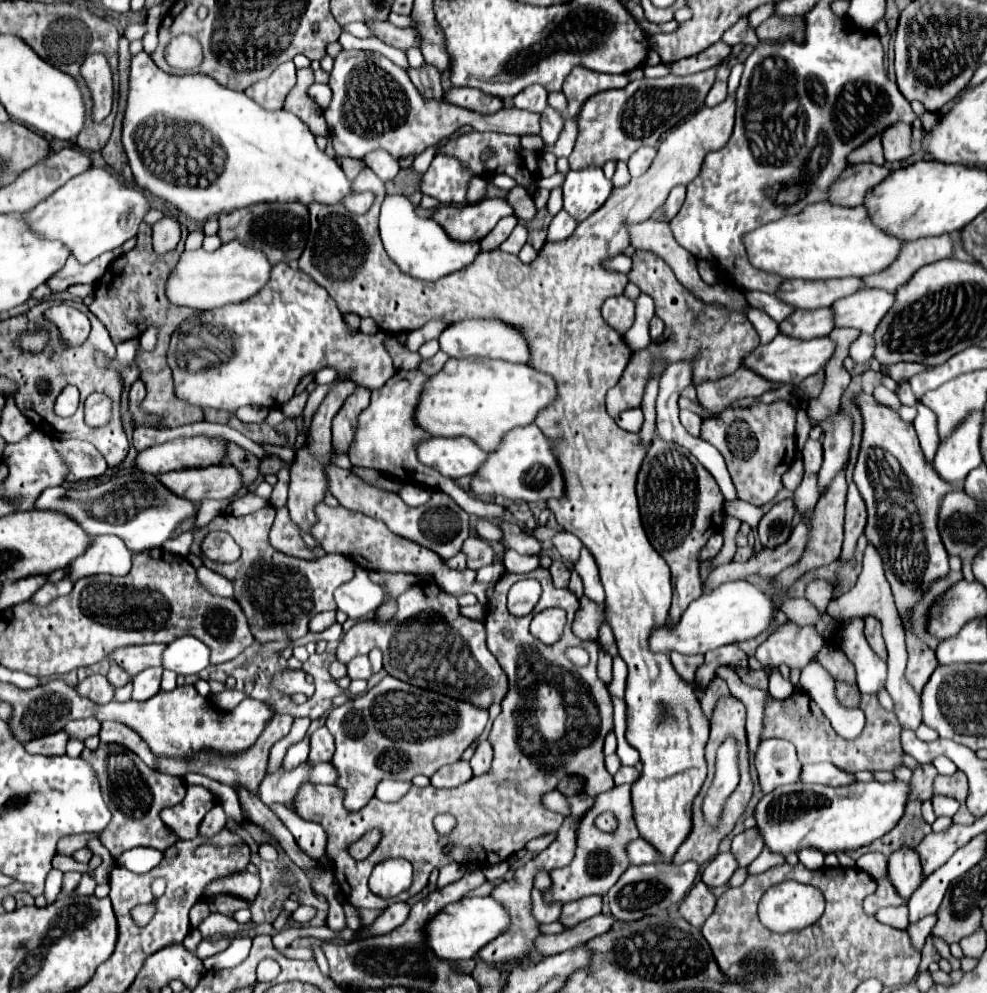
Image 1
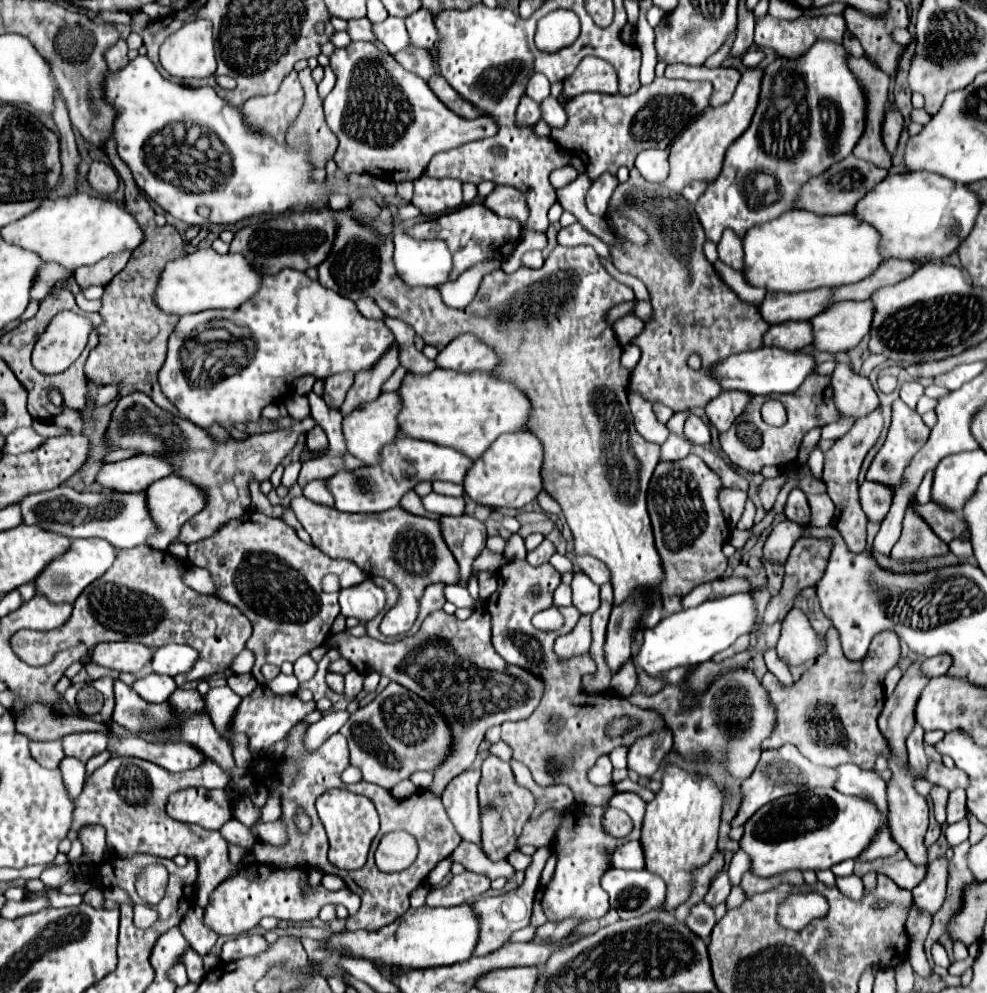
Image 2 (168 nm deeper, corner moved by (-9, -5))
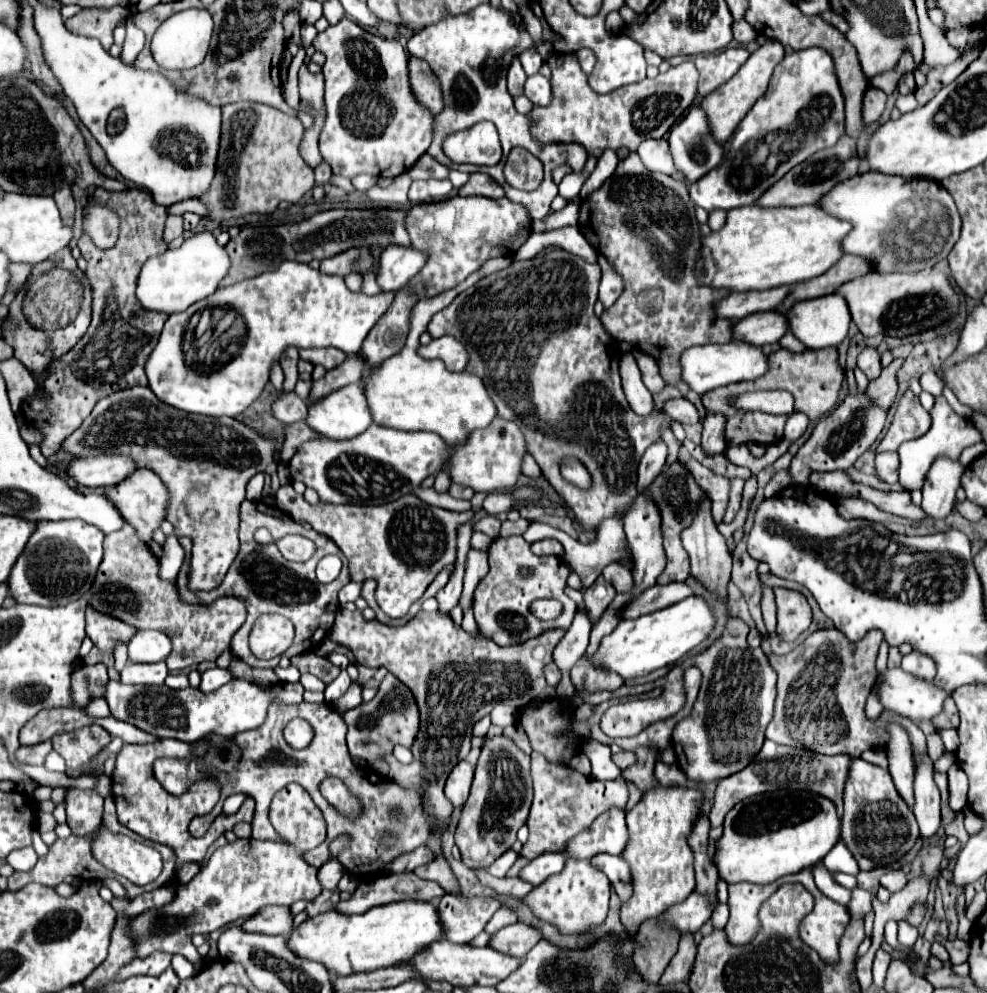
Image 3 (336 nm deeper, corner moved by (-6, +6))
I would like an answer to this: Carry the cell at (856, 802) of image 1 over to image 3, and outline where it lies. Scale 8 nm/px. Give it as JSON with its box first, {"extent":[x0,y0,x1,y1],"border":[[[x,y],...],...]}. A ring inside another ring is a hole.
{"extent":[713,791,841,885],"border":[[[769,791],[761,795],[753,795],[737,803],[725,817],[723,835],[715,843],[713,863],[719,871],[719,877],[725,883],[757,883],[767,885],[779,877],[799,873],[801,869],[817,865],[839,841],[841,835],[841,819],[833,809],[831,801],[825,801],[821,795],[813,795],[807,791]]]}

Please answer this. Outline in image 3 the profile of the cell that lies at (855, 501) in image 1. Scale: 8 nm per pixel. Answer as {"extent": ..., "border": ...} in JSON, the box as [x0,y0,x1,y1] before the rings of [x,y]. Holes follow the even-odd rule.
{"extent":[875,451,899,483],"border":[[[897,451],[879,453],[875,459],[875,465],[877,465],[877,475],[883,481],[897,483],[897,477],[899,477],[899,455],[897,455]]]}

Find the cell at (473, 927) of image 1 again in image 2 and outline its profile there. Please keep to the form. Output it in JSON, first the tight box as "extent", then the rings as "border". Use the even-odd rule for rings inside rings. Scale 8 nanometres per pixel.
{"extent":[328,904,480,968],"border":[[[470,904],[454,908],[410,908],[400,920],[380,928],[378,932],[342,932],[328,940],[328,946],[342,954],[360,956],[376,964],[400,964],[400,968],[432,968],[460,964],[472,958],[480,938],[480,918]]]}

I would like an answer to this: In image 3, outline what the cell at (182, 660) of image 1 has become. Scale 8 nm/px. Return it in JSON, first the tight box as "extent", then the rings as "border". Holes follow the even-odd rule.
{"extent":[127,631,171,663],"border":[[[137,631],[129,643],[127,653],[131,663],[157,663],[169,655],[171,641],[161,631]]]}

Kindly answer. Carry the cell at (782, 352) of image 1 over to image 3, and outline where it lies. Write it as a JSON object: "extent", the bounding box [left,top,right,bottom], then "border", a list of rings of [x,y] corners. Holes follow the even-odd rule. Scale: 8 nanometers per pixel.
{"extent":[679,341,767,395],"border":[[[731,341],[725,345],[701,345],[701,347],[689,347],[679,357],[681,365],[681,379],[689,385],[689,389],[697,391],[699,395],[739,381],[749,381],[761,377],[767,369],[767,355],[749,343]]]}

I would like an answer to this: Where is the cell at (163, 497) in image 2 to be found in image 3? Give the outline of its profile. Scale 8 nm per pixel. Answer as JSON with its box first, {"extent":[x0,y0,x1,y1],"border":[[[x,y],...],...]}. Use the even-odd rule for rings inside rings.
{"extent":[105,469,169,541],"border":[[[135,469],[125,481],[117,483],[115,487],[105,491],[105,497],[117,507],[121,517],[135,529],[141,541],[151,541],[151,533],[159,529],[161,521],[165,519],[165,505],[169,495],[165,493],[165,485],[161,485],[159,477],[151,469]]]}

